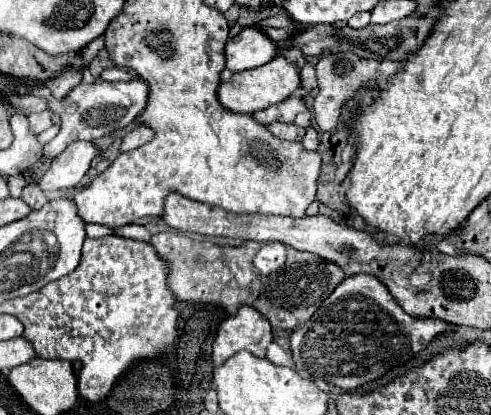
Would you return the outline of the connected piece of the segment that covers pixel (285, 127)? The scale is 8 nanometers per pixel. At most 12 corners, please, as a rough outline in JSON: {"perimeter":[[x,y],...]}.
{"perimeter":[[291,123],[267,129],[283,141],[301,141],[305,129]]}

